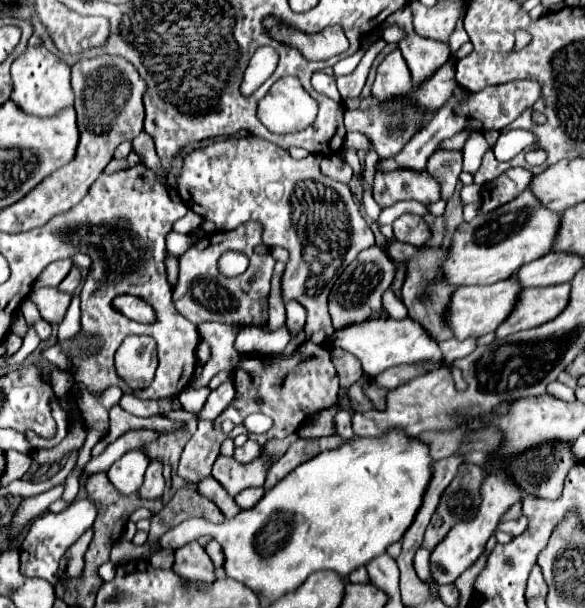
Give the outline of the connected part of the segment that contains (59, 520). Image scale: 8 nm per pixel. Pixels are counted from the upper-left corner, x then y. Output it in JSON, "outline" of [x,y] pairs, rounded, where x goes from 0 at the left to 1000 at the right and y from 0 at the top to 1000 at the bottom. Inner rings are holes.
{"outline":[[[133,816],[113,839],[106,839],[99,845],[79,842],[79,845],[65,849],[62,855],[55,855],[55,862],[48,865],[48,875],[38,888],[38,901],[34,901],[34,931],[38,931],[41,947],[62,947],[62,951],[82,954],[89,964],[96,964],[99,961],[99,944],[96,944],[99,921],[150,868],[157,868],[161,852],[164,852],[161,829],[150,819]]]}

